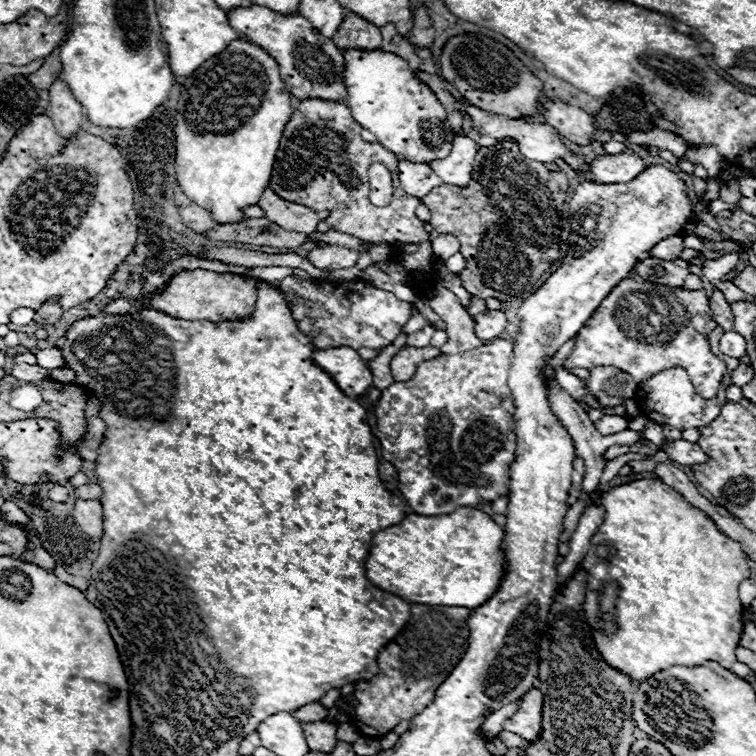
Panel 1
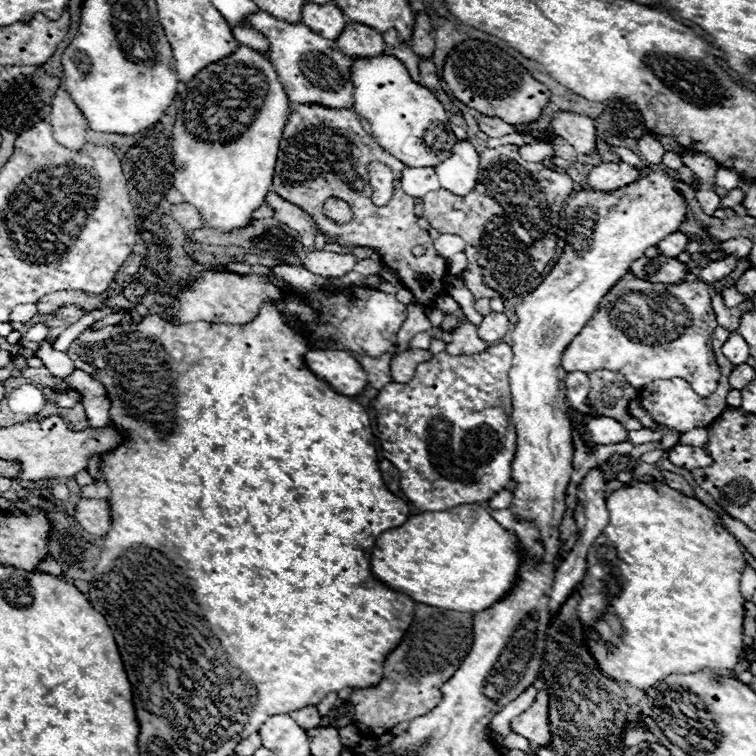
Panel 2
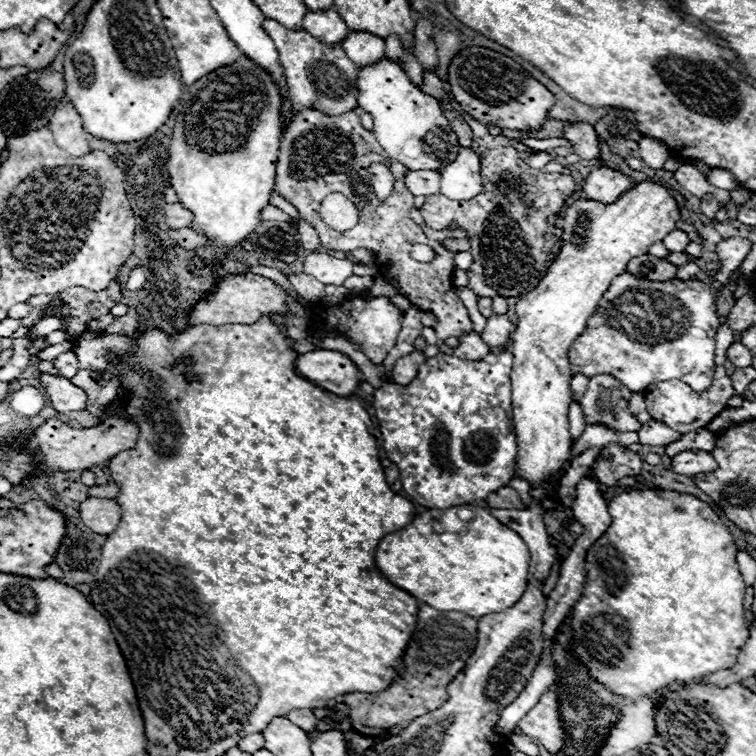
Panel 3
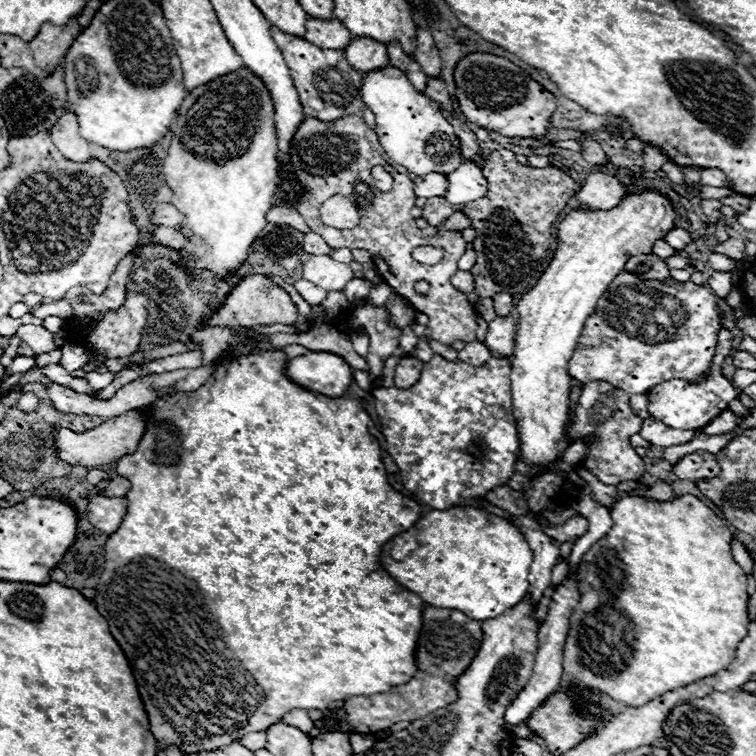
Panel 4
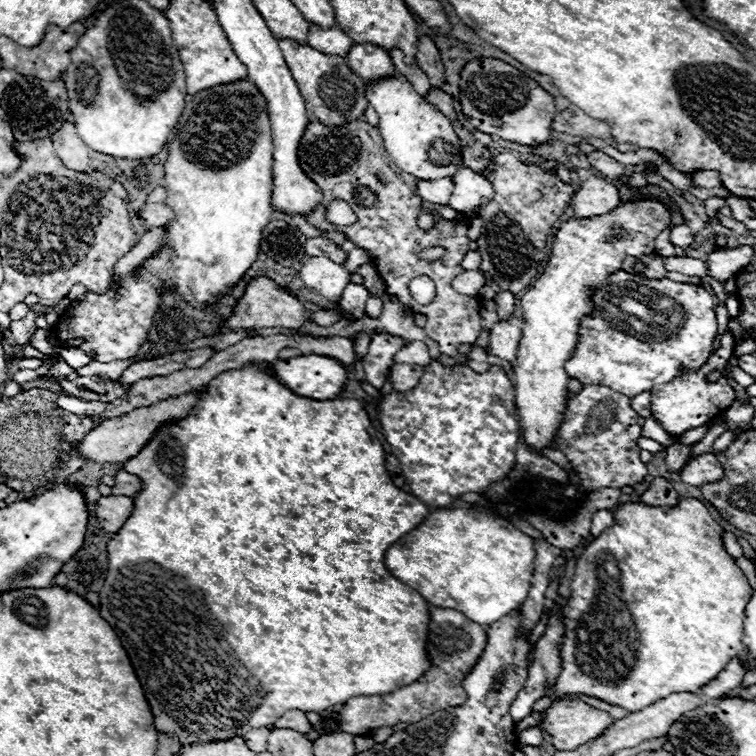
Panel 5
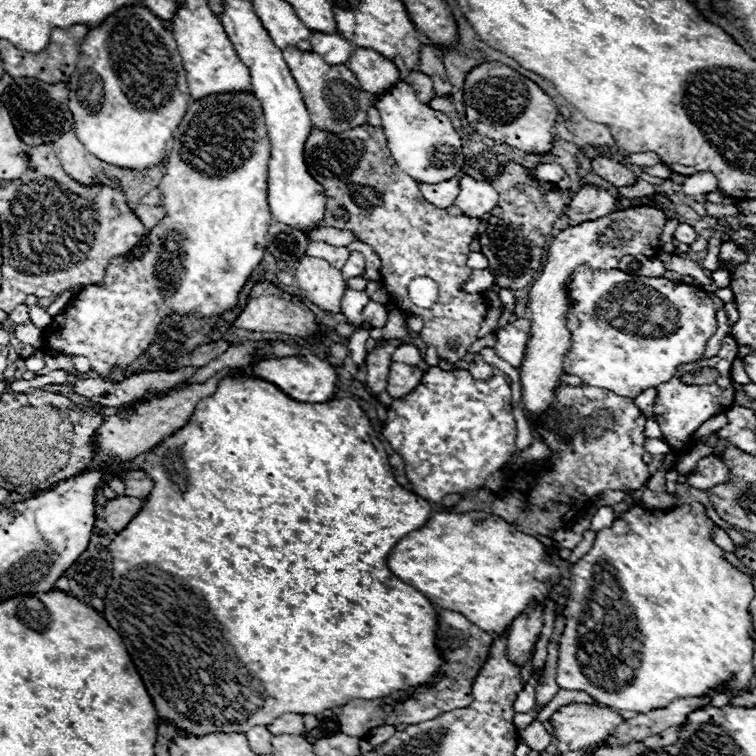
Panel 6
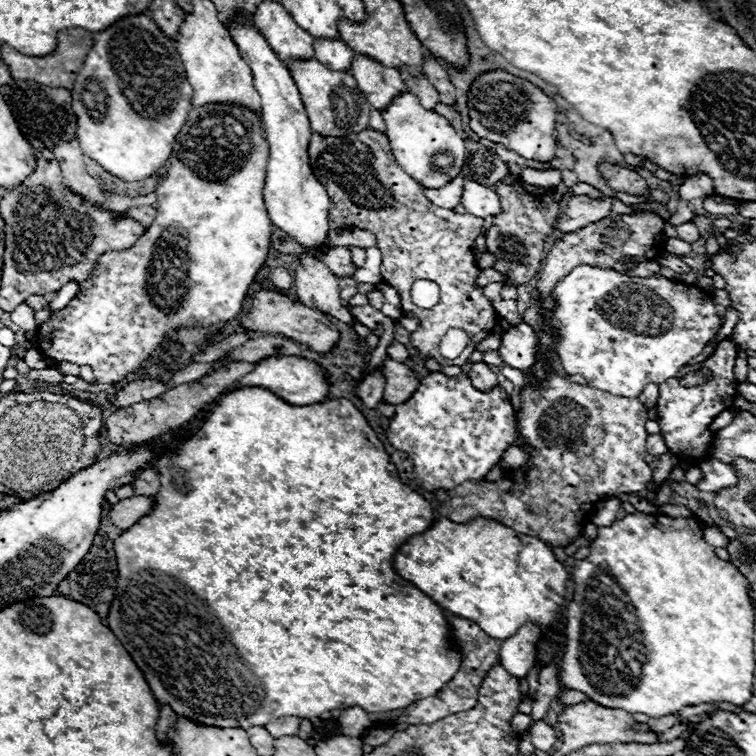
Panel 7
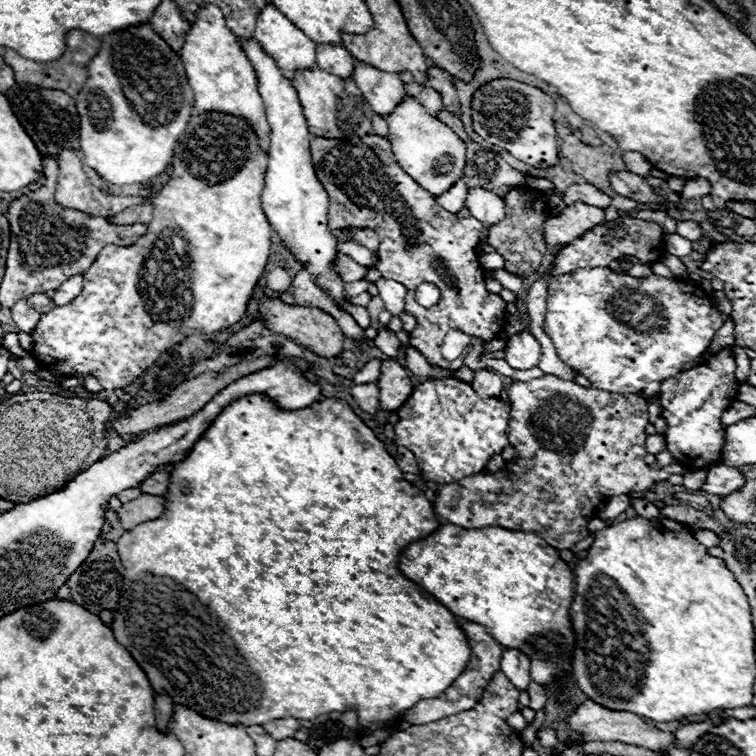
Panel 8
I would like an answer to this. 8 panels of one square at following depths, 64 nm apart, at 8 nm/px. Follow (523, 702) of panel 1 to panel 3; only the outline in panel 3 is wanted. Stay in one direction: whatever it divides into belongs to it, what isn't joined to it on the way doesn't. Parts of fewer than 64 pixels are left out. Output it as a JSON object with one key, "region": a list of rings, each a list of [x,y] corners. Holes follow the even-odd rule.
{"region":[[[546,692],[542,694],[542,698],[538,700],[538,704],[534,706],[534,710],[530,710],[526,714],[526,718],[522,718],[516,724],[516,730],[530,736],[534,742],[542,744],[550,754],[556,754],[564,742],[564,728],[558,720],[558,712],[556,712],[556,694],[554,692]]]}

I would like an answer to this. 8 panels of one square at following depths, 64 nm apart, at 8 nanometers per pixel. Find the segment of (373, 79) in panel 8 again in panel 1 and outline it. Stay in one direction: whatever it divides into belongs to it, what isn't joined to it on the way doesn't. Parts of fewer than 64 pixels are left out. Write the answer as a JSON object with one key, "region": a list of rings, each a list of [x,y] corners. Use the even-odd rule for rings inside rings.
{"region":[[[348,12],[344,16],[344,22],[340,24],[340,28],[332,40],[338,48],[372,50],[372,48],[380,48],[380,44],[382,44],[382,36],[380,36],[378,26],[372,26],[368,20],[360,18],[354,12]]]}

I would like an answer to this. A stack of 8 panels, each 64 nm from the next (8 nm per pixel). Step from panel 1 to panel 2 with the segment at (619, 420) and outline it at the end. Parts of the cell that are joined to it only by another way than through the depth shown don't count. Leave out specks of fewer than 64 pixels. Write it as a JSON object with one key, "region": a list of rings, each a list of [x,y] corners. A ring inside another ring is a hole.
{"region":[[[606,416],[588,418],[588,428],[592,432],[592,438],[596,442],[600,442],[600,444],[618,444],[618,442],[624,442],[626,434],[628,434],[618,420],[606,418]]]}

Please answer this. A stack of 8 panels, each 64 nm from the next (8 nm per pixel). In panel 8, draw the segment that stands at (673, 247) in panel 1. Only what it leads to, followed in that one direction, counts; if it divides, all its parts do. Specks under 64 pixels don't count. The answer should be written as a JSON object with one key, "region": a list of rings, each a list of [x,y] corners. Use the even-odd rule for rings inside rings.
{"region":[[[692,220],[678,222],[676,232],[678,232],[682,238],[690,240],[690,242],[696,242],[696,240],[702,238],[702,228],[700,228],[700,224],[698,224],[698,222],[692,222]]]}

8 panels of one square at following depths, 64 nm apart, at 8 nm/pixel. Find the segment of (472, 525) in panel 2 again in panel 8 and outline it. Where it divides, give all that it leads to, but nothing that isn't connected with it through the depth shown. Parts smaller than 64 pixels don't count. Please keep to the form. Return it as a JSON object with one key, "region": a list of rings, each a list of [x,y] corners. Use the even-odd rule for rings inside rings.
{"region":[[[442,522],[430,536],[418,540],[418,542],[412,542],[408,544],[400,558],[398,558],[398,568],[400,572],[416,582],[418,586],[422,586],[426,592],[430,592],[442,606],[446,606],[454,616],[458,618],[466,618],[466,620],[472,620],[476,624],[482,624],[490,636],[494,636],[496,642],[500,642],[504,648],[520,648],[524,654],[530,656],[532,660],[532,668],[530,668],[530,676],[532,680],[536,680],[538,684],[552,684],[554,678],[564,672],[568,674],[570,672],[570,650],[568,650],[568,644],[570,648],[574,648],[574,632],[572,632],[572,626],[570,626],[570,604],[574,600],[574,590],[572,590],[572,584],[574,584],[574,576],[572,576],[572,570],[568,568],[568,564],[558,556],[558,550],[552,548],[550,544],[546,544],[542,538],[538,538],[536,534],[530,534],[530,532],[516,532],[516,530],[508,530],[508,528],[502,528],[502,526],[484,526],[484,528],[460,528],[460,526],[454,526],[450,522]]]}

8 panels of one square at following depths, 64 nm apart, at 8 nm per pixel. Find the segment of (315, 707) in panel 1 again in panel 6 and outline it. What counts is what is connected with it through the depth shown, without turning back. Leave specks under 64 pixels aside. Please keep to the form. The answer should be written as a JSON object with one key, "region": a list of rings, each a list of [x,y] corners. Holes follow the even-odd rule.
{"region":[[[282,714],[282,718],[274,720],[268,730],[272,734],[304,734],[304,716],[302,714]]]}

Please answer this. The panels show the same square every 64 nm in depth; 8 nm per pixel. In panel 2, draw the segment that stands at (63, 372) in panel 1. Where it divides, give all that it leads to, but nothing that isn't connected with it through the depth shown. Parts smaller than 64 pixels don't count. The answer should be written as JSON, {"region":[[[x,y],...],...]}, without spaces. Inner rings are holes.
{"region":[[[74,370],[70,376],[64,378],[68,386],[80,388],[82,392],[82,404],[88,416],[88,422],[92,428],[102,428],[108,424],[108,410],[110,410],[110,400],[106,396],[106,390],[100,382],[90,378],[82,370]]]}

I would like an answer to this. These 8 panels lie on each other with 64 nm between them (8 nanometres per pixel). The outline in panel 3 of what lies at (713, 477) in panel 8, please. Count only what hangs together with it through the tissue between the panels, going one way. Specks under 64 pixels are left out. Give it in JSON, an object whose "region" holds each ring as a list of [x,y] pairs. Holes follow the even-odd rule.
{"region":[[[684,450],[684,452],[680,452],[680,454],[676,454],[672,458],[672,468],[678,474],[694,476],[694,474],[700,474],[700,472],[716,470],[716,462],[714,462],[710,452],[704,452],[704,450]]]}

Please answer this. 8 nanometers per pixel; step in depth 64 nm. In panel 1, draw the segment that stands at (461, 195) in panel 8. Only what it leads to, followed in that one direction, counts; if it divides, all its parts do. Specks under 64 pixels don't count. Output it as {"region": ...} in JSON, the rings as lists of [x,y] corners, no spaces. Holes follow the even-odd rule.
{"region":[[[400,160],[398,172],[404,192],[416,198],[424,198],[432,188],[442,184],[442,180],[430,170],[428,164],[414,164],[408,160]]]}

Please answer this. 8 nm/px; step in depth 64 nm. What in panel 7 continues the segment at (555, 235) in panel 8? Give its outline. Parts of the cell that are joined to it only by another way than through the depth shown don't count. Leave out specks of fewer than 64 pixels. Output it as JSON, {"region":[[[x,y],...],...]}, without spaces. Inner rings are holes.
{"region":[[[574,196],[566,204],[564,214],[558,218],[558,230],[562,234],[574,232],[590,222],[598,222],[600,218],[610,216],[612,212],[612,198],[588,198],[588,196]]]}

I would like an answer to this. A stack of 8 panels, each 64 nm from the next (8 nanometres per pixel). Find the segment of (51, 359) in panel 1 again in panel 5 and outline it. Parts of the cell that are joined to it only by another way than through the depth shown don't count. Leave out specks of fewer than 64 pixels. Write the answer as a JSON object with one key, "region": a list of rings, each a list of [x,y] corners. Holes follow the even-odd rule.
{"region":[[[60,348],[58,354],[74,370],[78,370],[78,368],[82,368],[82,366],[86,366],[90,362],[90,356],[82,354],[82,350],[76,350],[76,348]]]}

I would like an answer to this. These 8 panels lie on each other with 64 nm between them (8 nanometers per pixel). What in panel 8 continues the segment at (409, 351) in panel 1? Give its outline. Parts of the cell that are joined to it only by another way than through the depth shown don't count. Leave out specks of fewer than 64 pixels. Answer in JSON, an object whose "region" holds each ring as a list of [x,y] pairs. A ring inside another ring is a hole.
{"region":[[[394,360],[382,362],[378,384],[380,384],[380,408],[382,410],[400,408],[414,390],[408,370]]]}

